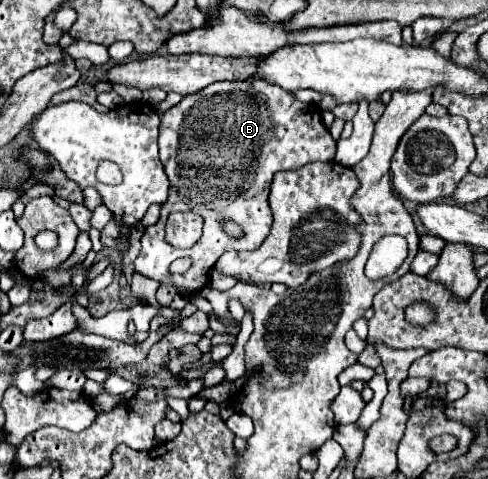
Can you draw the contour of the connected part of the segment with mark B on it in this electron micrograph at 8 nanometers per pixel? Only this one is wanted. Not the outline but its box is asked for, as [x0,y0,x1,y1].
[134,77,336,297]

